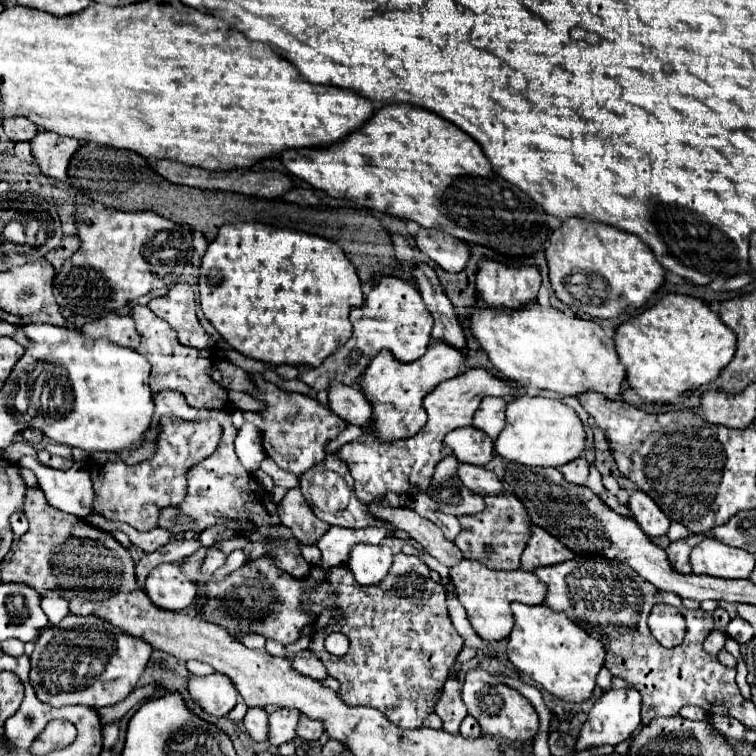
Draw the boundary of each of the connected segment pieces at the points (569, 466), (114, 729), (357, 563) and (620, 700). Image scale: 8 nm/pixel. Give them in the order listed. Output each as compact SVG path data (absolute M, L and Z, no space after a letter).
M578 457L578 459L562 465L560 473L566 477L566 481L570 481L574 485L584 485L584 481L588 479L588 463L584 457Z
M114 721L114 723L110 723L110 725L104 725L102 735L104 735L104 747L106 747L106 749L112 749L112 745L114 745L116 739L118 739L118 731L120 731L118 721Z
M358 543L350 549L346 565L360 585L380 583L390 569L392 551L386 545Z
M610 689L606 691L592 707L592 711L588 713L588 719L580 731L578 743L574 747L574 751L584 751L588 747L594 745L618 745L626 739L630 739L636 731L636 727L640 725L640 703L642 697L636 689Z

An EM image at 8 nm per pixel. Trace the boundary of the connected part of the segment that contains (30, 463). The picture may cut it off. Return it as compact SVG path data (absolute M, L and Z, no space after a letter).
M32 457L20 461L22 467L30 467L38 477L38 489L42 489L46 501L64 513L76 515L80 519L88 517L92 511L94 489L86 464L75 462L68 471L56 471Z

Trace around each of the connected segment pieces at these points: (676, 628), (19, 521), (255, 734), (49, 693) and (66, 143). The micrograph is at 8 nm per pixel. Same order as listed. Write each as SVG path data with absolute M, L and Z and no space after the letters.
M658 603L656 607L652 607L648 627L656 641L668 649L678 647L684 641L684 617L672 605Z
M24 512L14 513L10 518L10 525L15 536L22 537L28 531L28 521Z
M254 707L254 709L248 709L246 717L244 717L244 729L246 733L254 739L254 741L264 741L266 739L266 719L268 719L268 713L260 707Z
M66 615L58 625L48 625L30 655L30 683L42 703L52 707L88 705L94 709L126 699L146 663L152 647L142 639L124 635L96 615Z
M42 129L34 135L34 139L30 139L30 145L32 155L44 175L62 181L68 179L70 159L80 149L78 141Z

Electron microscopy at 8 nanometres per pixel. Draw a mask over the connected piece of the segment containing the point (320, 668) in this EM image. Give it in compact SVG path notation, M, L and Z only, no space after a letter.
M306 649L306 651L300 651L300 653L292 659L292 667L298 669L302 675L312 677L312 679L318 679L318 681L326 677L326 667L324 667L324 663L322 663L316 655L312 655L308 649Z

